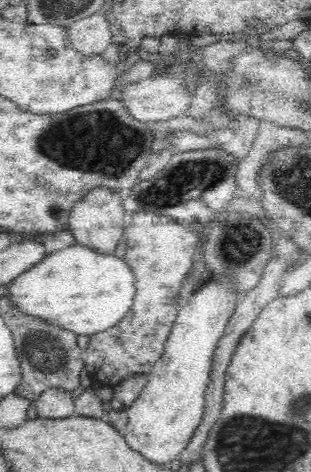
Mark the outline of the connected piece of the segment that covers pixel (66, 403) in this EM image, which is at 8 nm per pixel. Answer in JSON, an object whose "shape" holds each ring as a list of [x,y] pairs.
{"shape":[[[65,388],[46,389],[33,405],[43,419],[63,419],[74,415],[75,402],[71,391]]]}

